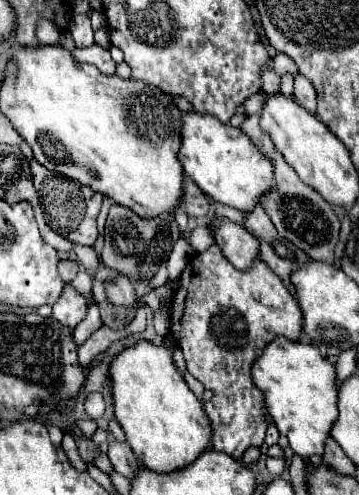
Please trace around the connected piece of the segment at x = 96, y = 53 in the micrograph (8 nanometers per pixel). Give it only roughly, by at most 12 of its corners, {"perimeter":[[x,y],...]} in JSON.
{"perimeter":[[100,45],[72,49],[80,63],[94,63],[102,73],[116,71],[110,53]]}

